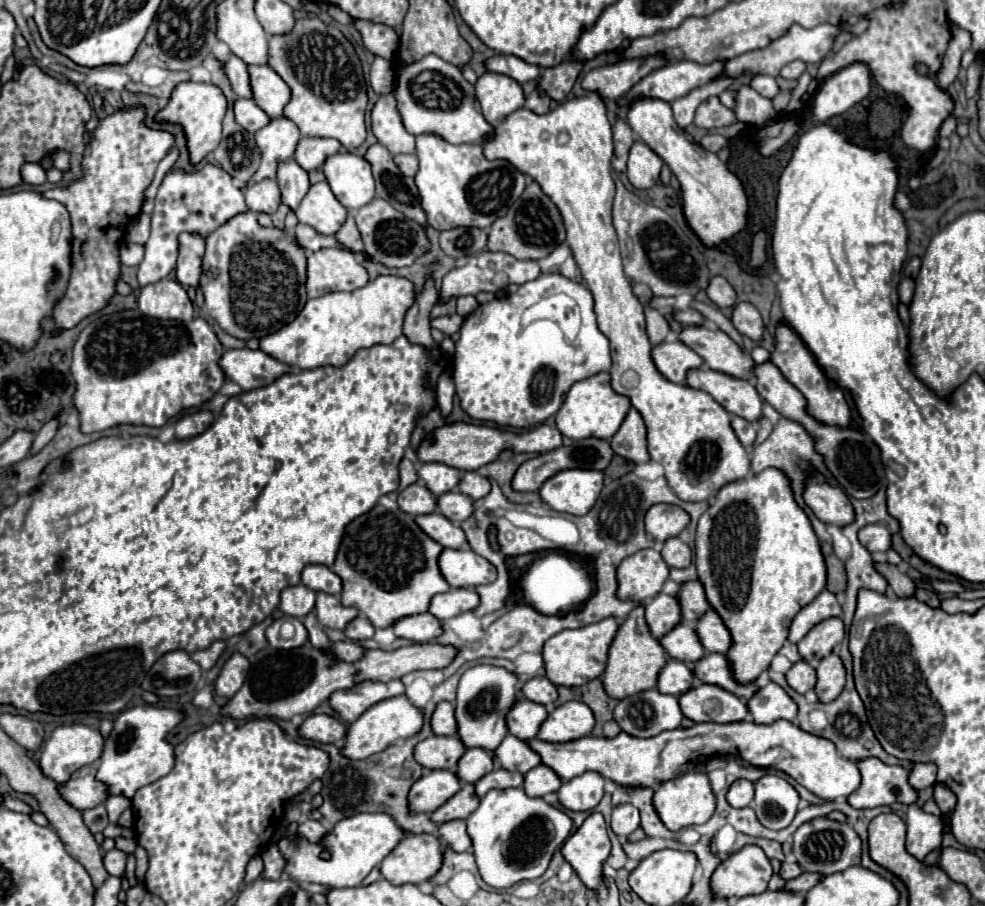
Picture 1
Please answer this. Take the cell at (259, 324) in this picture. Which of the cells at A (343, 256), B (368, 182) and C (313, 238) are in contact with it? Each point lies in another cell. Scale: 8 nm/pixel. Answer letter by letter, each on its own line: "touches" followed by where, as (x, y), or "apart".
A: touches (306, 275)
B: apart
C: touches (300, 243)

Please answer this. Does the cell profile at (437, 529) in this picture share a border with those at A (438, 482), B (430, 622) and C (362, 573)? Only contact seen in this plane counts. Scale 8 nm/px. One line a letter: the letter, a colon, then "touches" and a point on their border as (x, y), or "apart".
A: apart
B: apart
C: touches (426, 533)

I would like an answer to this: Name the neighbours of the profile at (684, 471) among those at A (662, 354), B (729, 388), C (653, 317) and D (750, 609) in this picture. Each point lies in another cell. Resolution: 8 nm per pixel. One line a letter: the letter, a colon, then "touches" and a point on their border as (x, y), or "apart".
A: touches (661, 372)
B: touches (710, 396)
C: touches (645, 328)
D: touches (729, 482)

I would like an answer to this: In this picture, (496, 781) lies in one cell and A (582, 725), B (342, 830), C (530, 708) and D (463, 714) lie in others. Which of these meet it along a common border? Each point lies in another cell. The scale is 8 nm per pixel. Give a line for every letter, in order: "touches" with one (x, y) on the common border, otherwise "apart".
A: apart
B: apart
C: apart
D: apart

